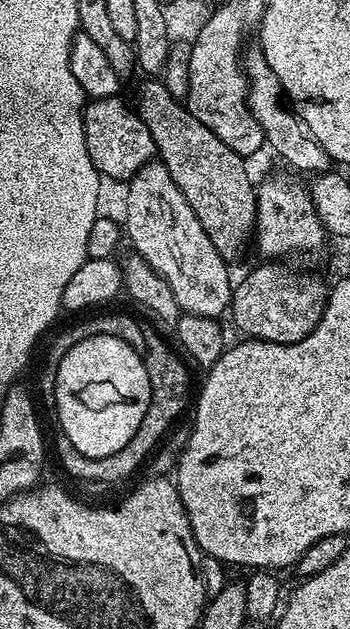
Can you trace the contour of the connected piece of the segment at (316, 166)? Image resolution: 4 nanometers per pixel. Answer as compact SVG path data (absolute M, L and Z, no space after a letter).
M252 45L249 51L247 48L243 52L242 66L244 74L248 76L248 108L254 113L254 121L262 125L265 144L269 148L273 147L294 170L306 171L310 177L329 170L330 160L326 149L322 149L322 145L314 141L314 137L292 110L274 69L270 69L259 46Z

